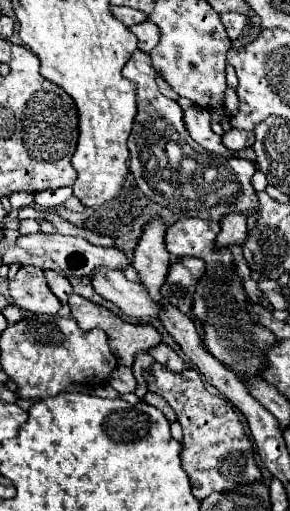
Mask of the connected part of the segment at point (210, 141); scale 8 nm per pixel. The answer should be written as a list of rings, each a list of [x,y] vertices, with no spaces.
[[[199,107],[185,109],[185,127],[187,127],[189,135],[193,137],[193,141],[197,141],[207,151],[219,153],[223,157],[235,157],[235,151],[227,149],[221,143],[221,137],[213,133],[213,129],[211,129],[211,113],[209,111],[199,109]]]

